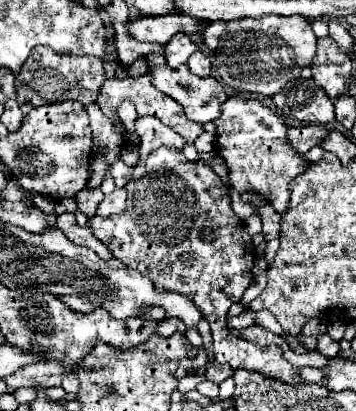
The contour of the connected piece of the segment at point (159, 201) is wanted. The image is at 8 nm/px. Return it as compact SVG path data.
M161 147L149 155L145 165L135 165L133 171L137 171L137 177L145 177L145 205L131 205L123 215L114 215L107 218L91 217L89 227L93 229L93 235L101 239L111 253L123 261L127 267L141 271L141 275L149 277L155 283L157 291L177 291L183 295L189 295L193 303L201 309L203 317L211 325L213 333L213 357L217 363L231 365L233 371L237 369L249 369L259 371L265 377L273 377L291 385L299 383L297 369L291 367L277 345L269 347L257 347L255 343L241 339L233 335L225 325L225 313L231 307L231 303L237 303L245 289L249 287L253 279L253 265L255 265L255 251L249 247L251 237L245 231L243 221L233 213L231 199L223 187L221 177L203 161L189 161L185 155L171 147Z

